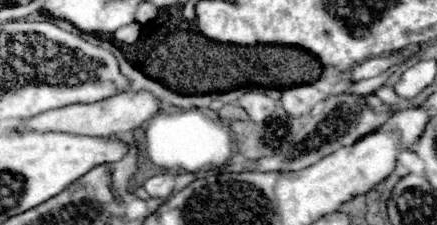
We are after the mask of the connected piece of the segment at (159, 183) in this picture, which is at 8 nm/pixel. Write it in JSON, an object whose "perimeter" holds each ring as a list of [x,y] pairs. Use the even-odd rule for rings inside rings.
{"perimeter":[[[157,174],[157,176],[151,176],[143,188],[147,190],[147,194],[151,198],[163,198],[167,200],[171,194],[173,194],[173,182],[175,182],[175,176],[173,174]]]}

